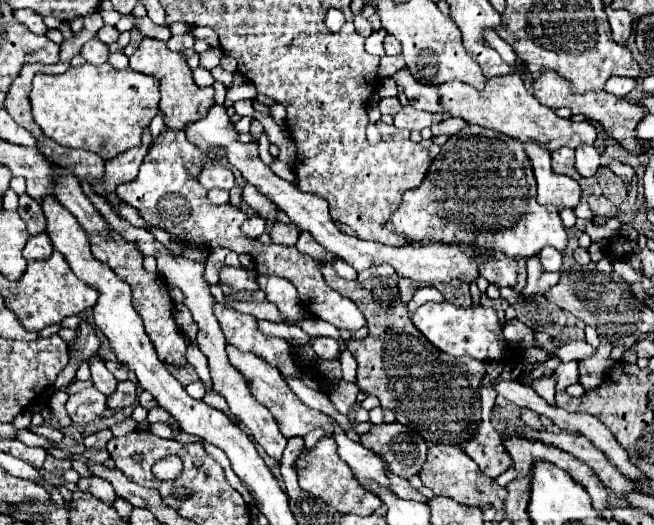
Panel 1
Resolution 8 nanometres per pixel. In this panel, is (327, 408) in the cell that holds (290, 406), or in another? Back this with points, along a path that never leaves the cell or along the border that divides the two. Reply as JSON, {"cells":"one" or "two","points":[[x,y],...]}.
{"cells":"two","points":[[282,373],[285,386],[288,386],[289,390],[292,390],[293,394],[305,406],[321,411],[324,415],[329,415],[334,422]]}

